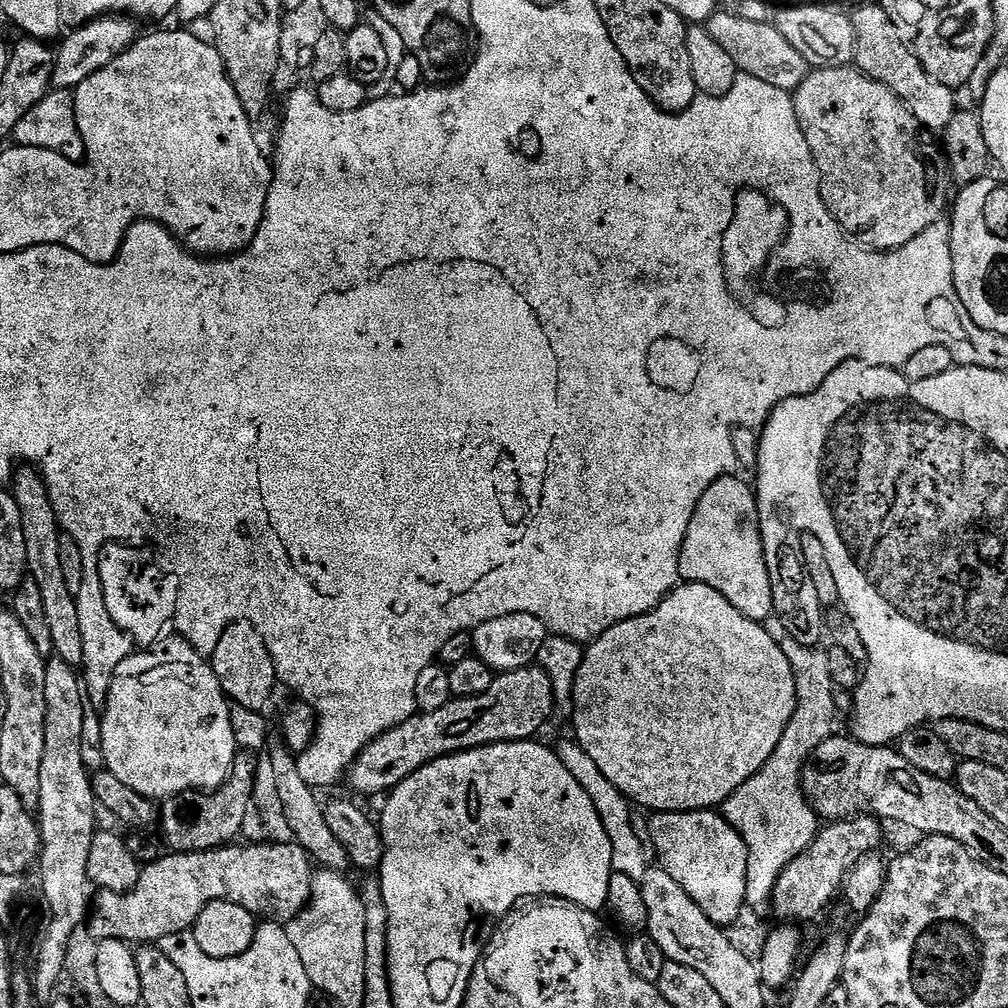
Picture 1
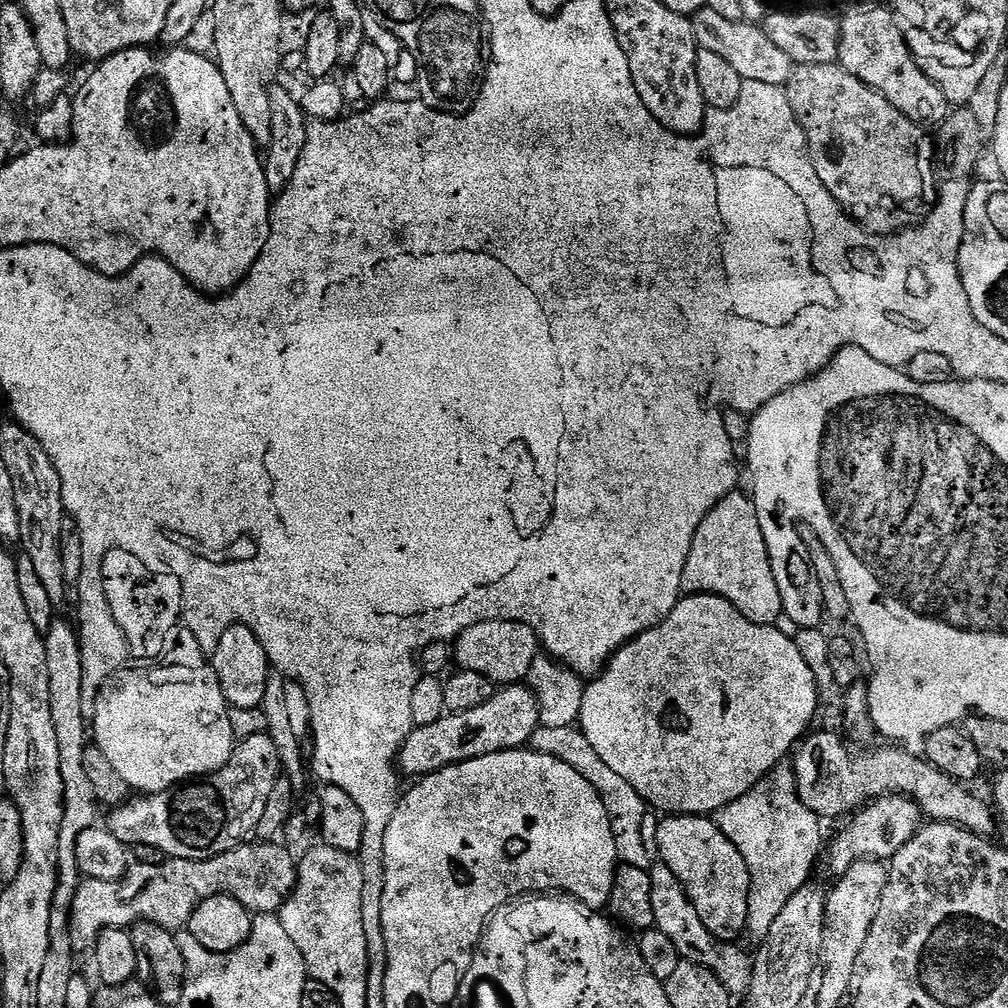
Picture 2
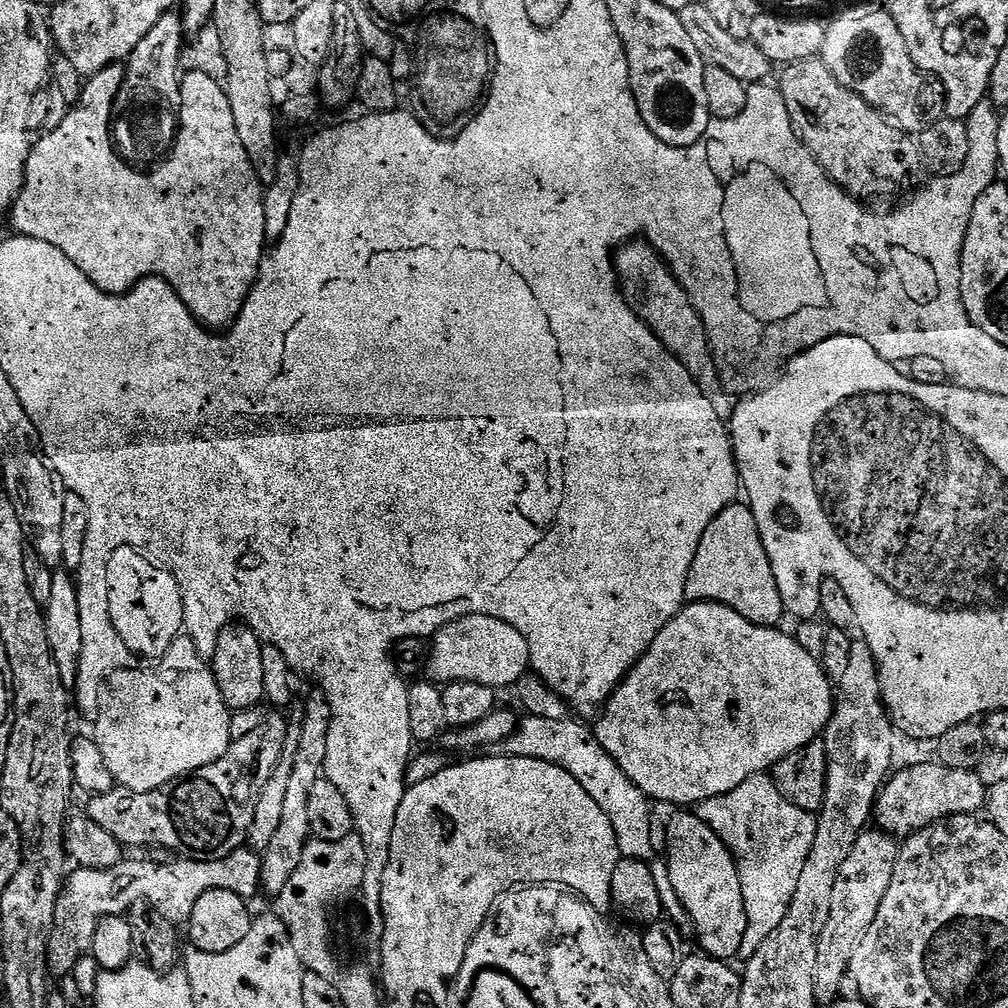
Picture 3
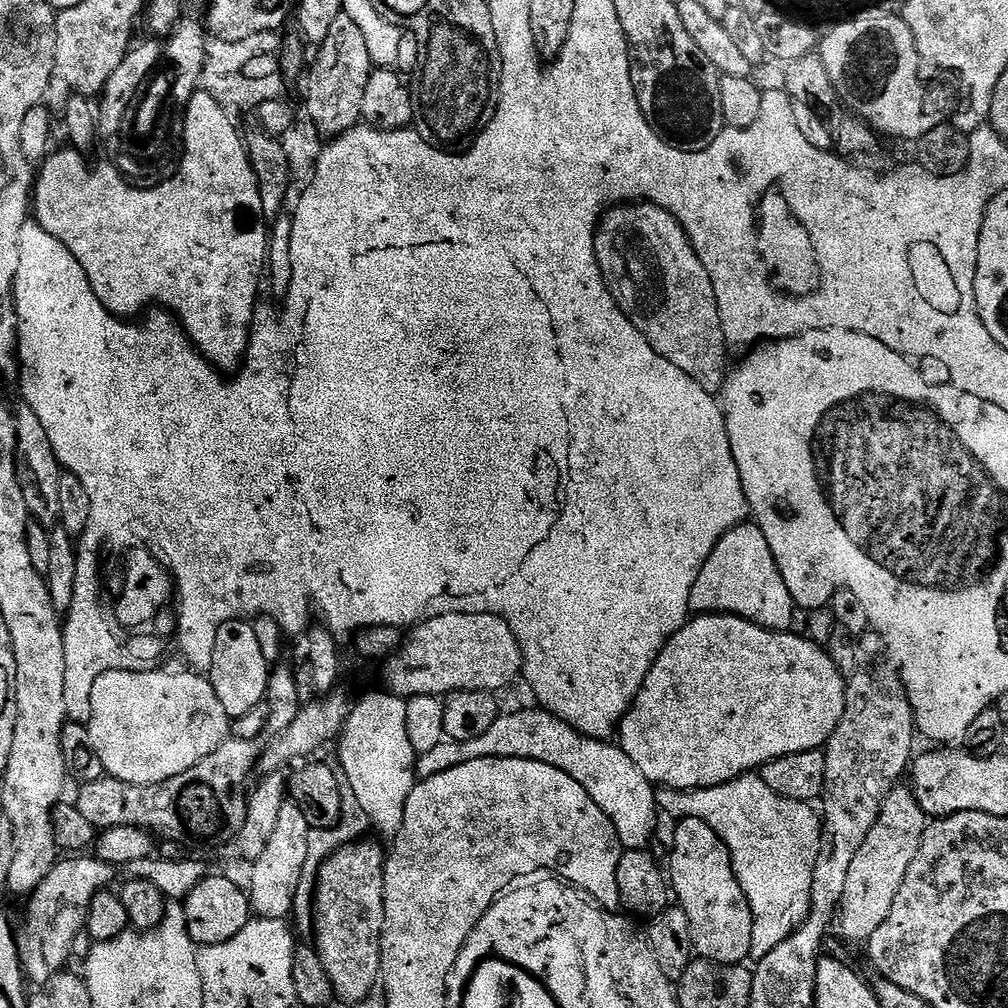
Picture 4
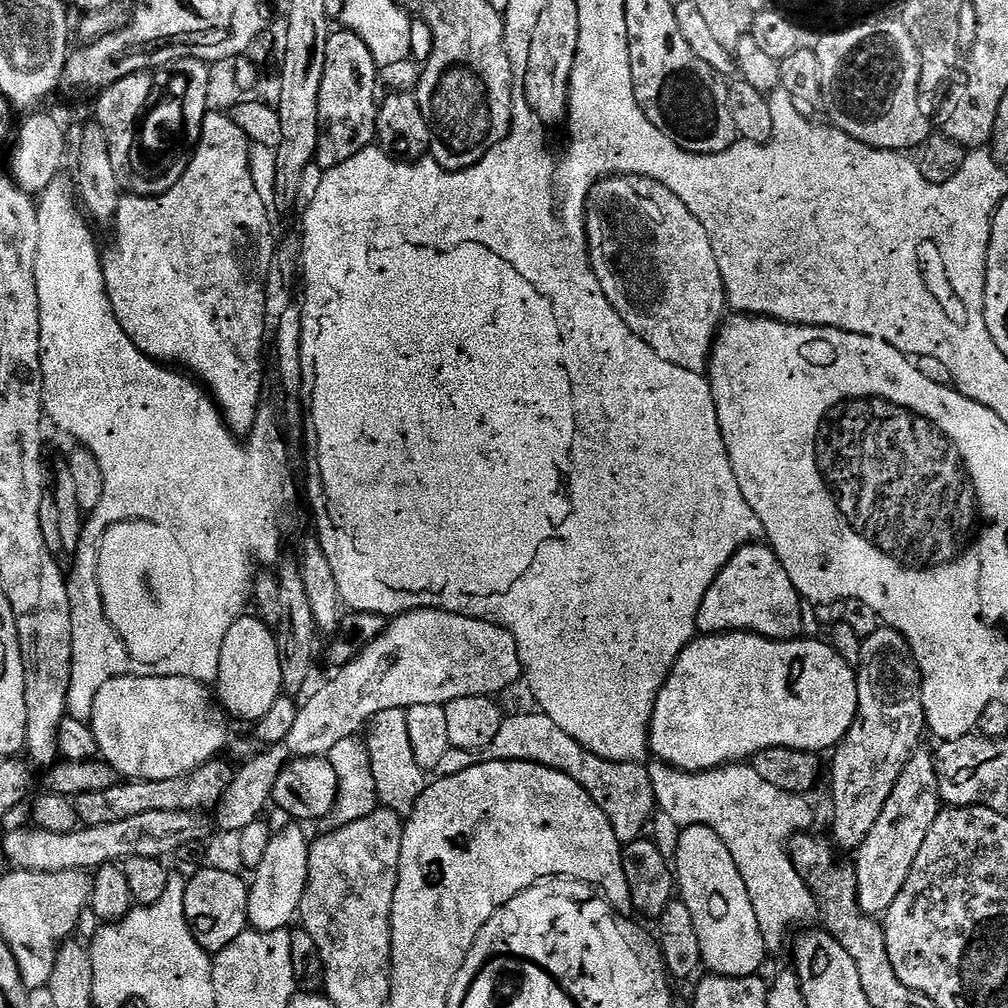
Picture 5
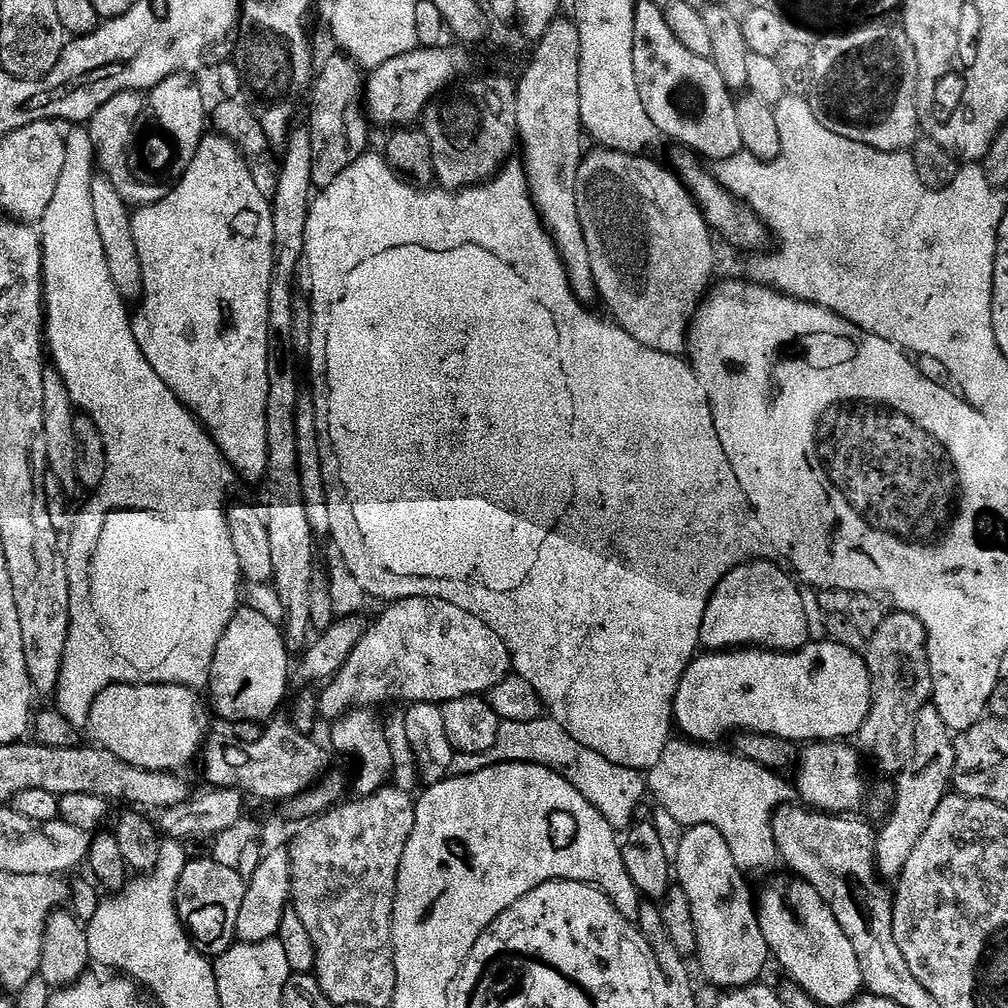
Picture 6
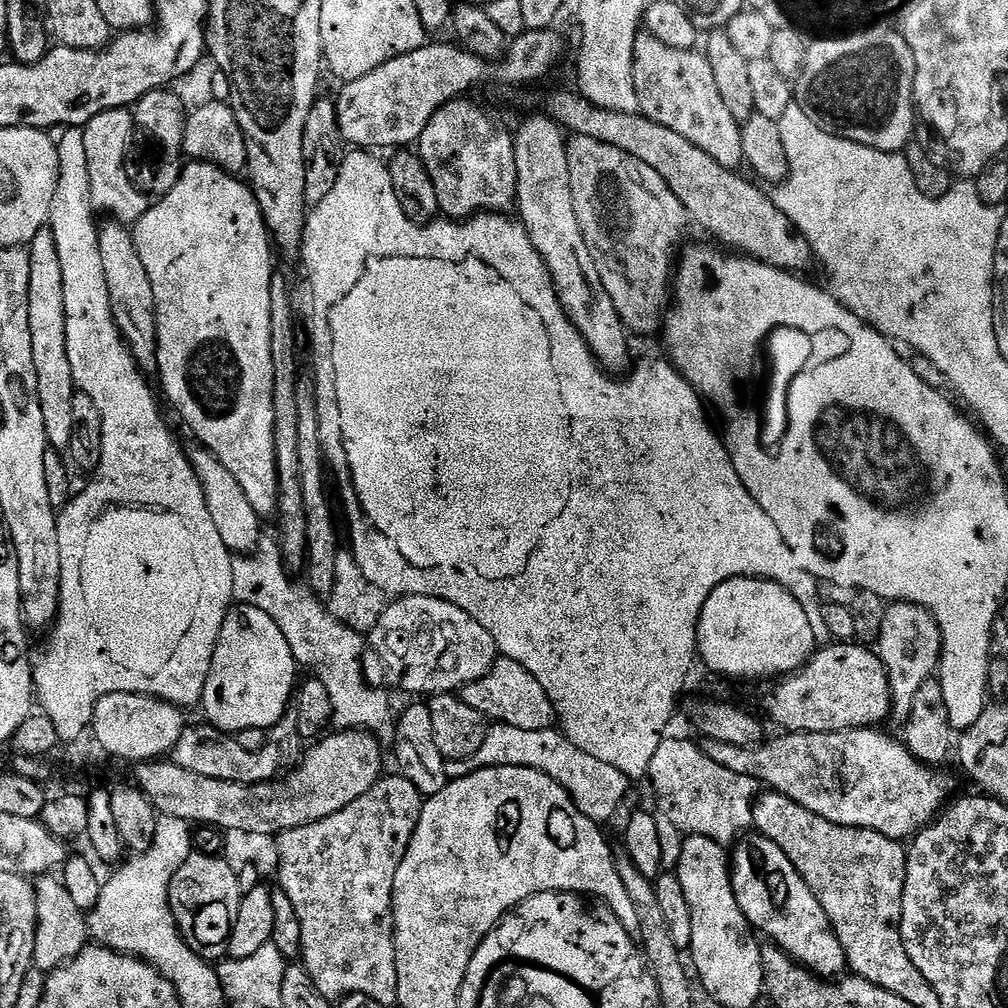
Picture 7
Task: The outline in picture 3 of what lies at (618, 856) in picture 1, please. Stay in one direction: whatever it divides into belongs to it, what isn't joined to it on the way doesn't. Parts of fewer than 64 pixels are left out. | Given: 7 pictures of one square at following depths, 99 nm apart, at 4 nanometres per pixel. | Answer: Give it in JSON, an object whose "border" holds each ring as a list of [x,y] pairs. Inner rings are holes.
{"border":[[[528,714],[517,723],[514,734],[510,734],[510,738],[503,740],[498,748],[503,755],[550,762],[574,774],[574,778],[582,782],[586,794],[590,794],[590,798],[594,798],[594,802],[601,806],[610,818],[615,837],[618,838],[621,857],[637,858],[647,862],[655,857],[652,801],[626,776],[622,766],[618,766],[618,762],[602,748],[595,731],[589,725],[587,728],[573,718],[559,721]]]}

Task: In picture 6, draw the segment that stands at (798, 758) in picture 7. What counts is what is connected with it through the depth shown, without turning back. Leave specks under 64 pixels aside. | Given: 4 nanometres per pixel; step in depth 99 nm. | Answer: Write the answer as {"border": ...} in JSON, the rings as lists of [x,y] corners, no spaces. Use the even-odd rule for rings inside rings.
{"border":[[[812,742],[800,756],[800,773],[794,779],[795,787],[798,789],[798,796],[805,805],[819,810],[824,814],[852,814],[855,808],[864,804],[864,795],[868,788],[864,785],[864,768],[860,765],[862,756],[855,747],[847,748],[849,745],[844,742]]]}

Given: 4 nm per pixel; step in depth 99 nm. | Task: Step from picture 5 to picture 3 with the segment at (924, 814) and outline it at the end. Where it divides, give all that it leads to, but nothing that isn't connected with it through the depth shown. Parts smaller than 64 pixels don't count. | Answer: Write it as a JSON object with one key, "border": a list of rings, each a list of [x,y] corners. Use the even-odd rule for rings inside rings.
{"border":[[[865,830],[861,834],[854,850],[850,850],[850,858],[842,862],[840,881],[836,887],[836,905],[830,914],[830,922],[826,922],[824,933],[820,936],[820,971],[816,978],[816,990],[821,997],[830,995],[839,986],[840,979],[849,975],[854,950],[862,946],[866,930],[870,930],[874,918],[878,918],[882,898],[886,898],[886,890],[890,890],[890,882],[900,860],[901,845],[897,837],[883,830],[872,831]]]}

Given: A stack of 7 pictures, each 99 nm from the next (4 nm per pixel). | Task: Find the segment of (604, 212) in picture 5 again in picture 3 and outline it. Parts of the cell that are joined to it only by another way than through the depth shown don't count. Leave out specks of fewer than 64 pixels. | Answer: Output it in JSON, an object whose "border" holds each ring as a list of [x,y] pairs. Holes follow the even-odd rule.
{"border":[[[637,238],[615,249],[614,259],[616,262],[616,276],[620,280],[620,290],[628,302],[628,307],[632,308],[637,318],[664,343],[664,347],[684,367],[685,373],[691,376],[694,383],[700,387],[701,393],[706,397],[706,400],[712,403],[712,412],[716,415],[713,417],[720,422],[731,421],[737,401],[732,400],[730,393],[724,392],[724,384],[720,381],[722,369],[716,365],[716,359],[712,357],[708,342],[708,327],[704,325],[704,317],[696,308],[695,301],[692,300],[686,289],[680,285],[680,281],[672,273],[669,261],[644,238]]]}

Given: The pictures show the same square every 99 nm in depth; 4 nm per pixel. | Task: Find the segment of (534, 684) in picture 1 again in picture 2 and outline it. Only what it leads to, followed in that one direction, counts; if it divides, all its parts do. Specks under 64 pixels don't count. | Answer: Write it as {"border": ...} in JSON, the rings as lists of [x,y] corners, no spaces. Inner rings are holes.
{"border":[[[527,683],[509,684],[501,687],[490,702],[474,706],[474,710],[448,712],[438,718],[438,722],[430,722],[430,726],[413,727],[400,748],[398,768],[405,777],[419,778],[486,754],[513,752],[516,748],[524,748],[539,727],[539,706],[535,694]]]}

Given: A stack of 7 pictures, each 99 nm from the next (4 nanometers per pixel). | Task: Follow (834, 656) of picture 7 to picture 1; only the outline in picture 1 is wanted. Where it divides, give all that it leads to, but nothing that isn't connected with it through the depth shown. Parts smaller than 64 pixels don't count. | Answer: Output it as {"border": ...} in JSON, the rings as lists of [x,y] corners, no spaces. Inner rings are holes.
{"border":[[[681,583],[672,593],[664,597],[664,601],[654,609],[653,612],[642,614],[638,618],[630,618],[626,622],[618,622],[618,626],[610,626],[597,638],[584,648],[584,661],[581,669],[577,672],[577,682],[573,688],[572,713],[570,722],[576,743],[594,758],[598,770],[622,790],[633,805],[641,804],[644,808],[652,808],[653,813],[658,812],[702,812],[705,810],[716,810],[723,806],[774,754],[774,746],[782,742],[782,734],[790,722],[790,718],[796,709],[796,683],[794,682],[794,670],[790,666],[790,658],[786,658],[783,643],[775,640],[767,632],[765,625],[758,620],[746,618],[718,590],[714,590],[705,584]]]}

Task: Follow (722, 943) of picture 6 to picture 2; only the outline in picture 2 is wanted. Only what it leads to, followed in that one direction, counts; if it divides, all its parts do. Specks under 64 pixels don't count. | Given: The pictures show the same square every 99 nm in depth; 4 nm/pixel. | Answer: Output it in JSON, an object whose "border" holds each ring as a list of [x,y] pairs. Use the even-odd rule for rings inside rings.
{"border":[[[668,814],[663,817],[664,821],[656,828],[656,846],[654,842],[654,848],[658,854],[658,860],[664,863],[674,872],[678,882],[682,884],[685,888],[686,894],[693,902],[695,910],[698,910],[698,915],[702,918],[702,922],[705,924],[706,928],[710,930],[714,938],[718,938],[724,941],[739,941],[740,935],[745,935],[746,929],[748,927],[748,899],[750,898],[750,870],[746,866],[746,862],[742,858],[742,854],[738,854],[738,850],[734,846],[734,842],[730,842],[730,838],[726,838],[726,834],[722,834],[722,830],[718,830],[715,819],[709,818],[708,816],[681,816],[679,814]]]}

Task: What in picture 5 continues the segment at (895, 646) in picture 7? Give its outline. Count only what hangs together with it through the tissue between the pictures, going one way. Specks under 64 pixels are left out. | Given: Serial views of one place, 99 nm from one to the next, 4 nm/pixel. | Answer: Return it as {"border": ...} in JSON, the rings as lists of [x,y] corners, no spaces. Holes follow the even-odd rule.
{"border":[[[872,652],[867,653],[866,659],[863,661],[862,667],[858,672],[858,706],[860,711],[858,718],[853,722],[850,731],[844,735],[844,740],[841,744],[836,745],[832,756],[832,836],[837,849],[852,848],[851,850],[859,849],[860,843],[866,838],[866,834],[870,834],[870,830],[874,830],[874,822],[878,822],[878,818],[882,814],[882,806],[886,806],[886,798],[890,798],[890,794],[894,790],[894,786],[899,784],[903,774],[904,767],[913,759],[912,756],[916,752],[916,747],[920,744],[920,735],[925,735],[926,725],[924,722],[924,707],[922,706],[922,690],[920,689],[921,674],[920,669],[907,655],[899,656],[896,652]]]}

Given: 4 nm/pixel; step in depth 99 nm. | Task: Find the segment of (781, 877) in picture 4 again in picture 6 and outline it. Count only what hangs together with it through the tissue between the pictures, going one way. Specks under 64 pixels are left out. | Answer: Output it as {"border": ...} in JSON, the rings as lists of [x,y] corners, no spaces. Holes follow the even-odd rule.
{"border":[[[684,738],[679,739],[669,742],[662,758],[658,758],[653,768],[648,769],[647,791],[656,795],[657,802],[668,811],[669,818],[684,824],[685,829],[703,826],[718,830],[722,838],[726,838],[726,846],[730,846],[730,854],[734,854],[734,862],[741,872],[764,872],[778,864],[772,822],[778,810],[791,805],[797,799],[797,789],[780,777],[783,775],[777,774],[771,768],[764,768],[753,760],[745,760],[739,754],[731,756],[728,752],[718,752],[718,748],[714,746],[703,746]]]}

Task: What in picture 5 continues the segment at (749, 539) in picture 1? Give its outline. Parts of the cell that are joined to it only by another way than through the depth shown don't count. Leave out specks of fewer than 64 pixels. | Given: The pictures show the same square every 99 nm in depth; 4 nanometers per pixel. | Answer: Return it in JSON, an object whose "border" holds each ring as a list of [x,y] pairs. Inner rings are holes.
{"border":[[[757,542],[740,548],[714,578],[702,598],[696,627],[704,634],[752,632],[767,640],[795,640],[804,628],[804,608],[790,574],[778,562],[767,543]]]}

